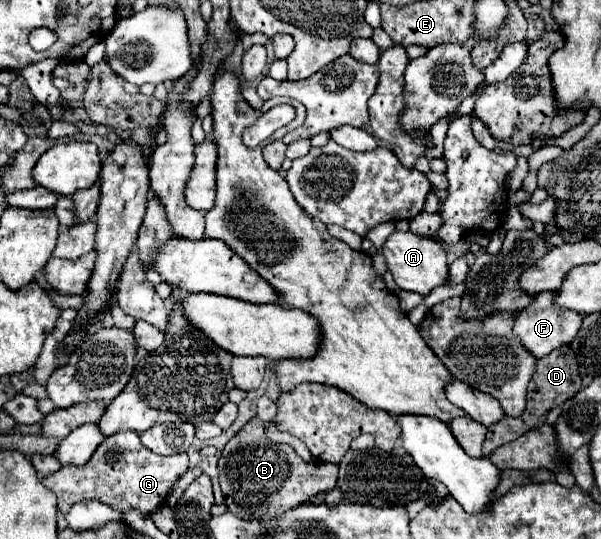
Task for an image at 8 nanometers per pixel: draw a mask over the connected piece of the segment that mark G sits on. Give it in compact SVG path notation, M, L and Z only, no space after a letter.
M122 431L106 437L86 465L62 467L54 475L44 477L42 485L56 493L58 513L62 515L66 515L74 503L86 499L98 499L120 513L140 511L142 515L152 515L166 503L172 487L180 479L180 457L184 457L184 453L172 457L156 455L142 445L138 433Z

